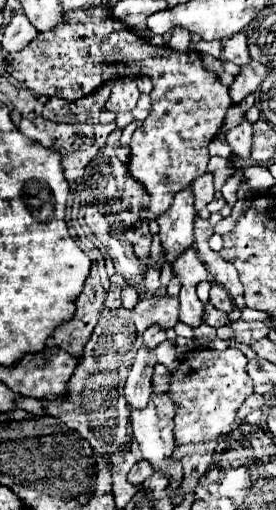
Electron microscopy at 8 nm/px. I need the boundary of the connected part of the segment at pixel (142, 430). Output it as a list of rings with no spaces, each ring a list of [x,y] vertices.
[[[161,394],[161,396],[151,396],[151,402],[149,402],[149,406],[145,410],[137,410],[137,412],[131,414],[133,438],[137,440],[143,458],[147,462],[151,462],[151,466],[155,470],[159,470],[161,474],[167,476],[171,490],[177,490],[181,486],[181,480],[183,480],[183,466],[181,466],[181,462],[177,462],[173,458],[173,450],[175,450],[173,418],[175,418],[175,412],[177,412],[175,402],[169,396]]]

